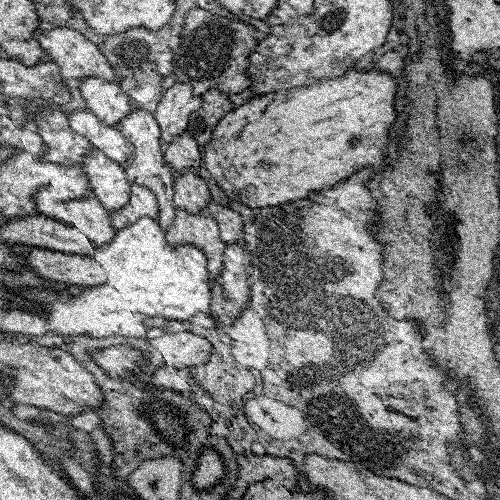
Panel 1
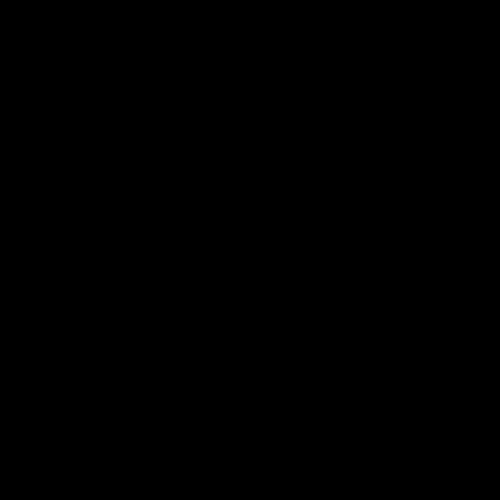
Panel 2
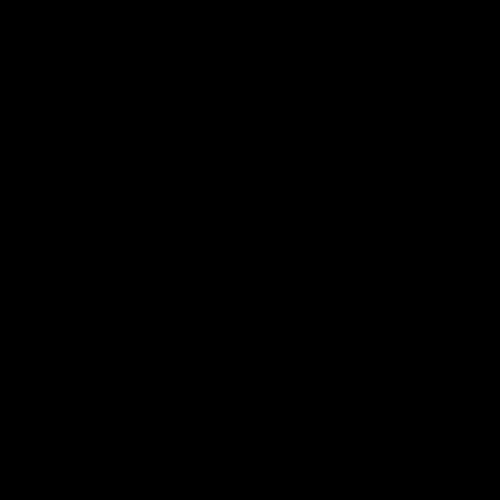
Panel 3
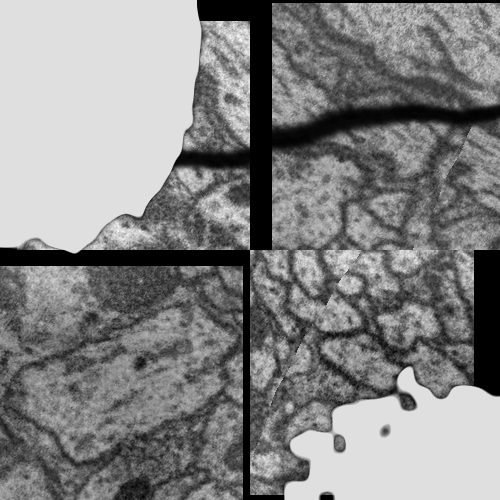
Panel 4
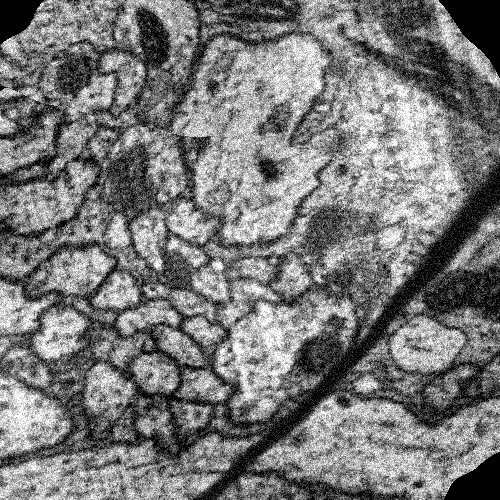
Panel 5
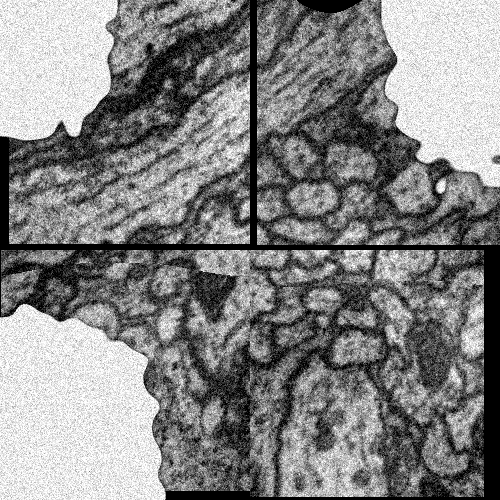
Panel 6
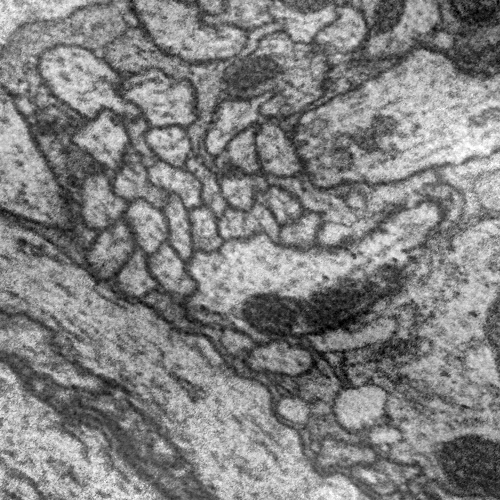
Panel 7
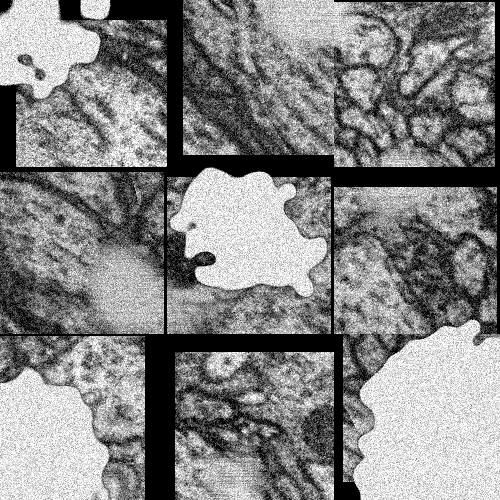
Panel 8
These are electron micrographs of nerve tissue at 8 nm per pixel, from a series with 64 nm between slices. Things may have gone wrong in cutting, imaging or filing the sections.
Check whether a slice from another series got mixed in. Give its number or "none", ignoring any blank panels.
none

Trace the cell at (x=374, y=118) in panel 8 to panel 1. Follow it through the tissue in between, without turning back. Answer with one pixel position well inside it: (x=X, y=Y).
(x=108, y=140)

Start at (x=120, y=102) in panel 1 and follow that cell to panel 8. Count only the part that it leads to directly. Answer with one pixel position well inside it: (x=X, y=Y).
(x=362, y=85)

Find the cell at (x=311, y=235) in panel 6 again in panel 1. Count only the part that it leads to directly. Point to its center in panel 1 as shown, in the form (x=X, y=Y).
(x=106, y=180)

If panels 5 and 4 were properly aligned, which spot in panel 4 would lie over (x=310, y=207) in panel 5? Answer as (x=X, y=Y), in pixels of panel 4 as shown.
(x=131, y=317)

